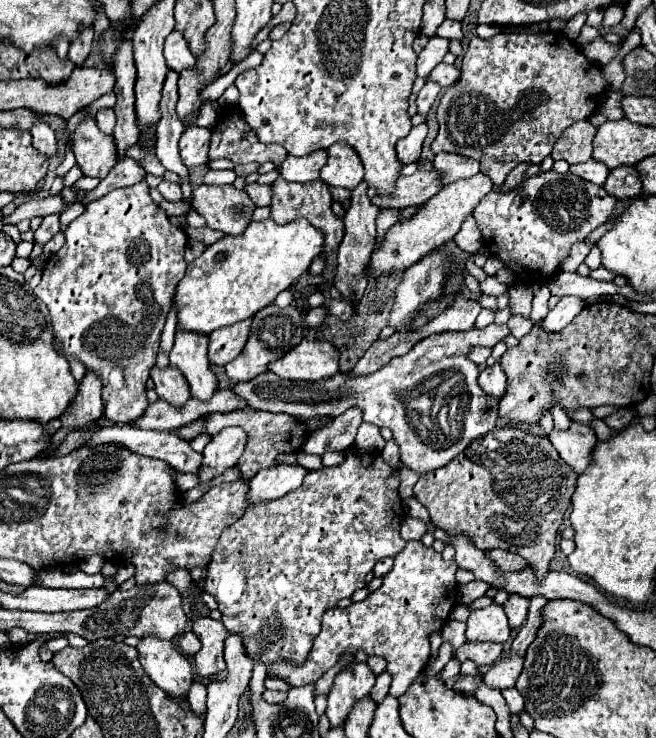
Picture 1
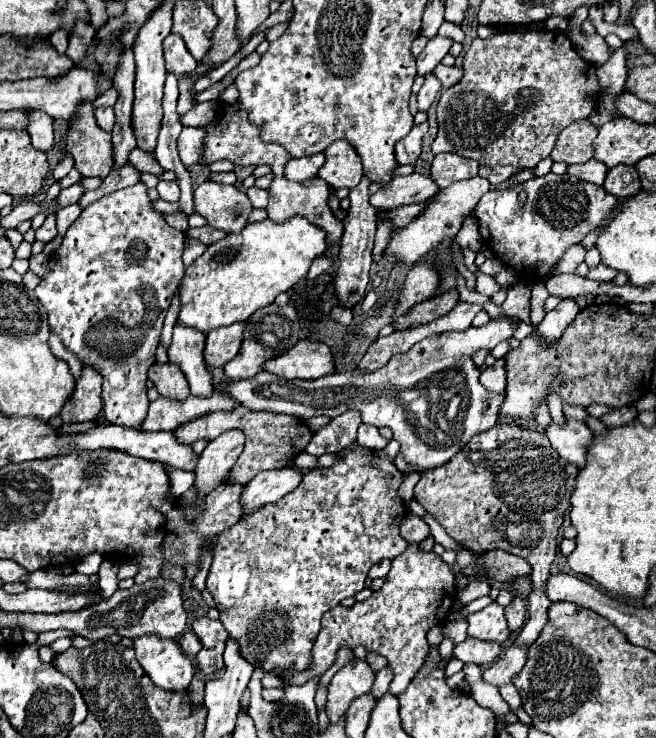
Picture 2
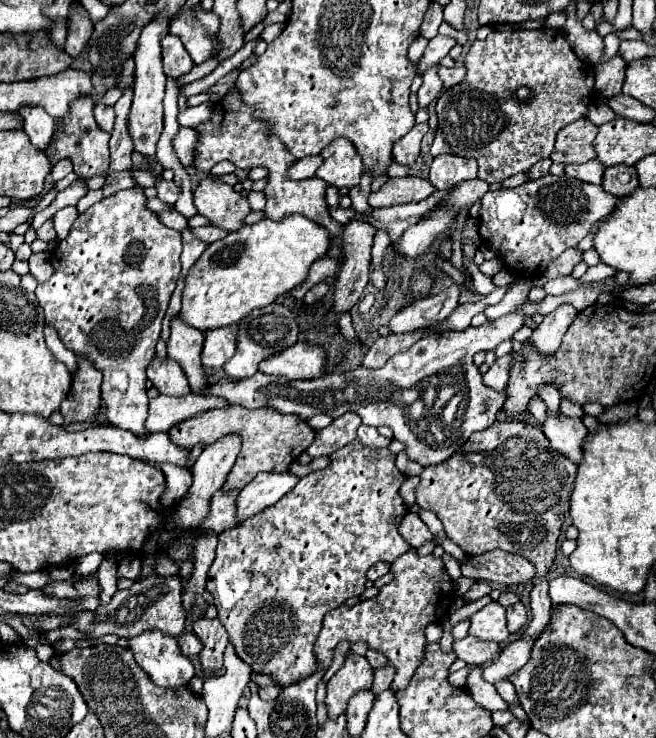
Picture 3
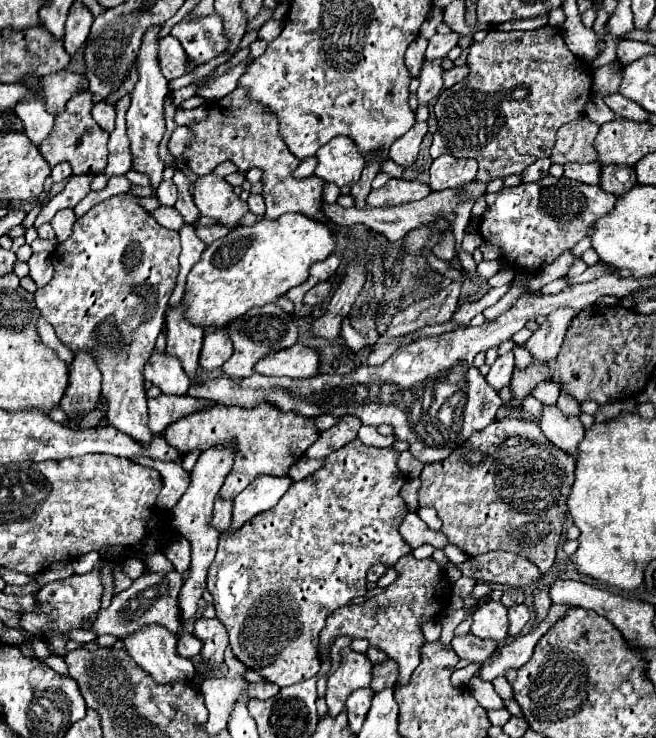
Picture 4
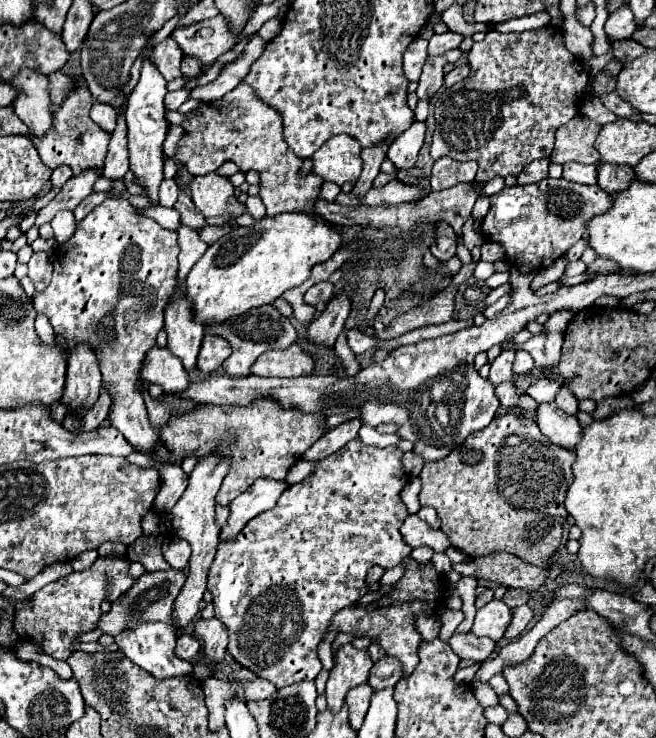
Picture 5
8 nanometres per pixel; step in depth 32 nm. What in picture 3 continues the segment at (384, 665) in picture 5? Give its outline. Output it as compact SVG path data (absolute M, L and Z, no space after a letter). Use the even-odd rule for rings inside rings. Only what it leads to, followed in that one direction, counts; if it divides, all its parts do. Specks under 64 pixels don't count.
M386 664L386 666L382 666L382 668L376 668L374 670L374 682L372 682L372 692L374 694L380 694L380 692L384 692L384 690L388 690L390 688L390 684L392 684L392 680L394 680L394 674L396 670L392 668L392 664Z

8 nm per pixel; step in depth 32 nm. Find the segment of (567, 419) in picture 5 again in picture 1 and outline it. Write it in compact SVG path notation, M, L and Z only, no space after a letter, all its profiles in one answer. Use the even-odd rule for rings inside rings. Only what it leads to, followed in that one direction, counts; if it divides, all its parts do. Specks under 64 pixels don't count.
M572 422L568 430L558 430L554 428L548 434L552 446L558 450L562 460L572 466L578 474L582 474L590 466L590 454L596 444L596 434L590 426Z

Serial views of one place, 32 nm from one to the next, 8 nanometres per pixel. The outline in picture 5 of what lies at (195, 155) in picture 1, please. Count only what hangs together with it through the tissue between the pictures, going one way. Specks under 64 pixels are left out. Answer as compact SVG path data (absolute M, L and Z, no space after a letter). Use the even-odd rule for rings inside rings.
M170 126L168 134L166 134L166 140L164 140L164 156L166 158L174 158L176 146L178 146L178 140L180 140L182 134L184 134L182 126Z

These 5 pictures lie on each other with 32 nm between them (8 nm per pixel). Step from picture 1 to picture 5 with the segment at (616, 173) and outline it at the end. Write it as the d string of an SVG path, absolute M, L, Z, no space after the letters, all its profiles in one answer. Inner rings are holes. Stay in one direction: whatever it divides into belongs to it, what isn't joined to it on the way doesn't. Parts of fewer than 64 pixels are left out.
M608 162L598 164L598 186L608 194L616 194L628 188L634 176L636 174L630 166L622 166L622 164L618 166L618 164L608 164Z

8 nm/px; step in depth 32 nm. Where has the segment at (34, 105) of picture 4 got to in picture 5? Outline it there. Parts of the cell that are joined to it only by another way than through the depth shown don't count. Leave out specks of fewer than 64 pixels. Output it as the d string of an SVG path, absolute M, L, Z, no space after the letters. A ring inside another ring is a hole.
M24 68L24 72L20 72L20 76L10 84L22 92L22 96L16 98L16 116L30 128L32 136L44 136L52 126L52 110L48 108L48 76Z

